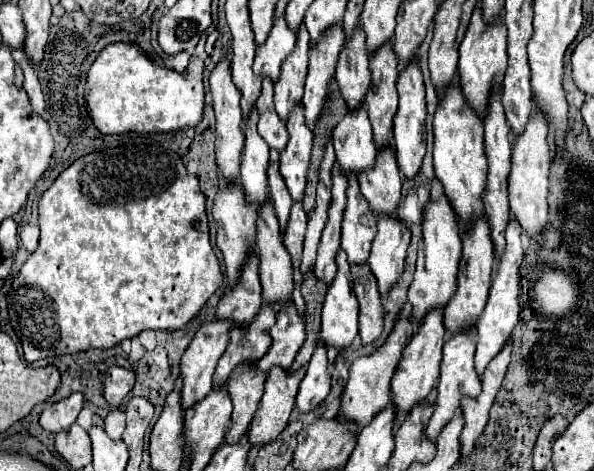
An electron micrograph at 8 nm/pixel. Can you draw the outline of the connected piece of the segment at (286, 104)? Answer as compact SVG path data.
M305 24L297 30L297 44L295 50L285 58L281 64L281 74L275 82L275 110L277 114L287 120L289 110L301 102L303 96L303 82L307 76L307 52L309 52L309 32Z

